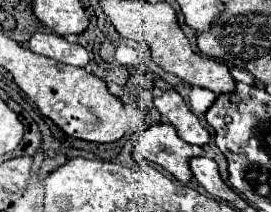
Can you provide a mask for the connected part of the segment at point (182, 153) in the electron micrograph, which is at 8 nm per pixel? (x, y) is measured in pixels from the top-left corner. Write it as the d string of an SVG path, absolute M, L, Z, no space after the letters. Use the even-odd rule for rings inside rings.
M154 124L142 130L142 136L134 148L136 164L158 164L168 170L178 182L186 184L192 178L188 168L190 158L202 156L204 148L184 142L170 124Z

